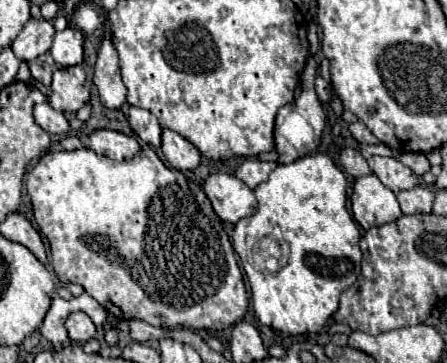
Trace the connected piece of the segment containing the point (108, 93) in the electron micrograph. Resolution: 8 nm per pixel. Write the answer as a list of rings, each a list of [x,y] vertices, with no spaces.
[[[109,38],[101,40],[99,52],[97,52],[97,62],[95,62],[95,74],[93,82],[99,90],[101,102],[107,108],[121,108],[125,104],[127,90],[121,82],[121,72],[119,72],[119,58],[115,52],[115,46]]]

